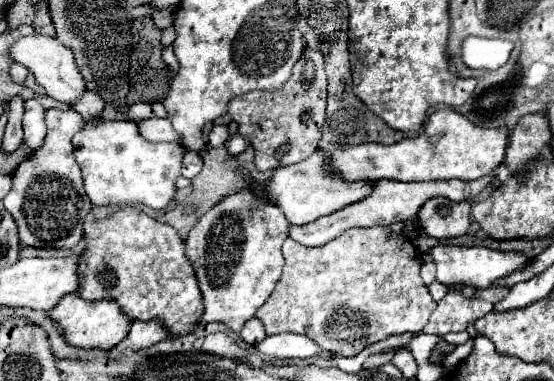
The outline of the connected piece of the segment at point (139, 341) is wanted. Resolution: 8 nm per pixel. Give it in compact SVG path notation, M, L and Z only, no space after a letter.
M134 322L130 328L130 334L114 348L114 356L120 356L126 348L140 350L168 338L172 338L172 334L168 334L168 330L160 326L160 322Z

